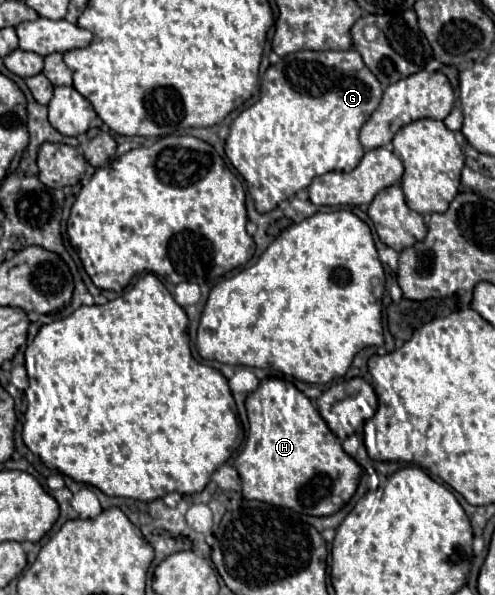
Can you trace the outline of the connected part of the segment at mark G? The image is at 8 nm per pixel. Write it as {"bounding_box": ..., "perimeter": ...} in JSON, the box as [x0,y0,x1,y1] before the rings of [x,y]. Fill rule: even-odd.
{"bounding_box":[225,48,383,212],"perimeter":[[[351,48],[351,50],[323,50],[323,52],[311,52],[311,50],[293,52],[293,54],[285,56],[281,62],[269,66],[265,74],[267,74],[267,80],[269,80],[269,82],[267,82],[267,90],[263,92],[263,96],[259,98],[259,102],[255,102],[253,106],[249,106],[247,110],[243,110],[243,112],[233,120],[231,132],[229,132],[227,142],[225,142],[225,154],[227,154],[227,158],[231,160],[231,164],[235,166],[235,170],[247,180],[249,194],[251,194],[253,200],[255,200],[257,212],[269,212],[269,210],[277,208],[279,202],[289,200],[289,198],[293,198],[299,190],[307,188],[315,176],[321,176],[321,174],[327,174],[327,172],[333,172],[333,170],[337,170],[337,172],[351,172],[351,170],[361,162],[361,158],[363,158],[363,154],[365,154],[365,150],[363,150],[363,146],[361,146],[361,142],[359,142],[359,130],[361,130],[361,126],[367,122],[367,118],[375,112],[375,108],[379,106],[381,94],[383,94],[379,80],[369,72],[369,68],[365,66],[361,54],[359,54],[355,48]]]}

